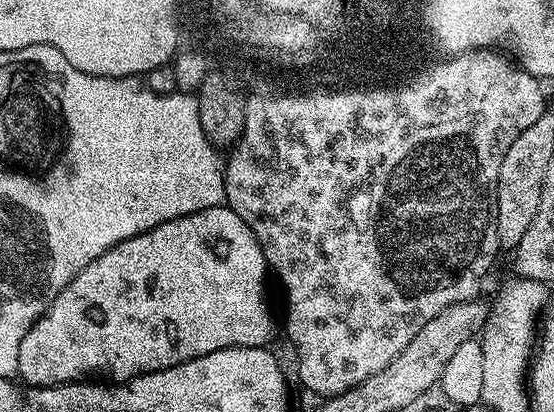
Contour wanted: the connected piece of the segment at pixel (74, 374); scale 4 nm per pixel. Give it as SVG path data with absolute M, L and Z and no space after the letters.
M227 204L212 206L211 208L200 210L194 214L188 214L187 216L179 216L175 220L167 220L163 224L159 224L147 232L135 235L134 238L123 240L118 246L114 246L112 250L109 250L103 256L91 260L91 264L87 264L87 268L83 268L78 272L71 280L71 284L67 284L67 288L63 288L63 292L59 292L59 296L55 296L55 300L46 308L45 315L37 320L36 324L27 332L27 336L23 336L23 340L19 344L19 364L17 365L17 374L19 375L20 381L30 386L40 388L43 386L59 386L67 382L79 382L88 379L90 376L97 376L93 374L102 374L102 376L105 377L102 379L105 380L128 380L131 378L137 378L140 374L150 374L156 370L166 370L172 366L178 366L187 360L195 360L199 356L207 356L211 352L219 352L223 348L231 348L232 346L265 346L266 343L268 343L268 338L273 334L273 318L269 315L269 302L265 299L265 270L267 274L265 253L259 244L259 240L251 232L249 225L246 224L244 220L242 220Z

